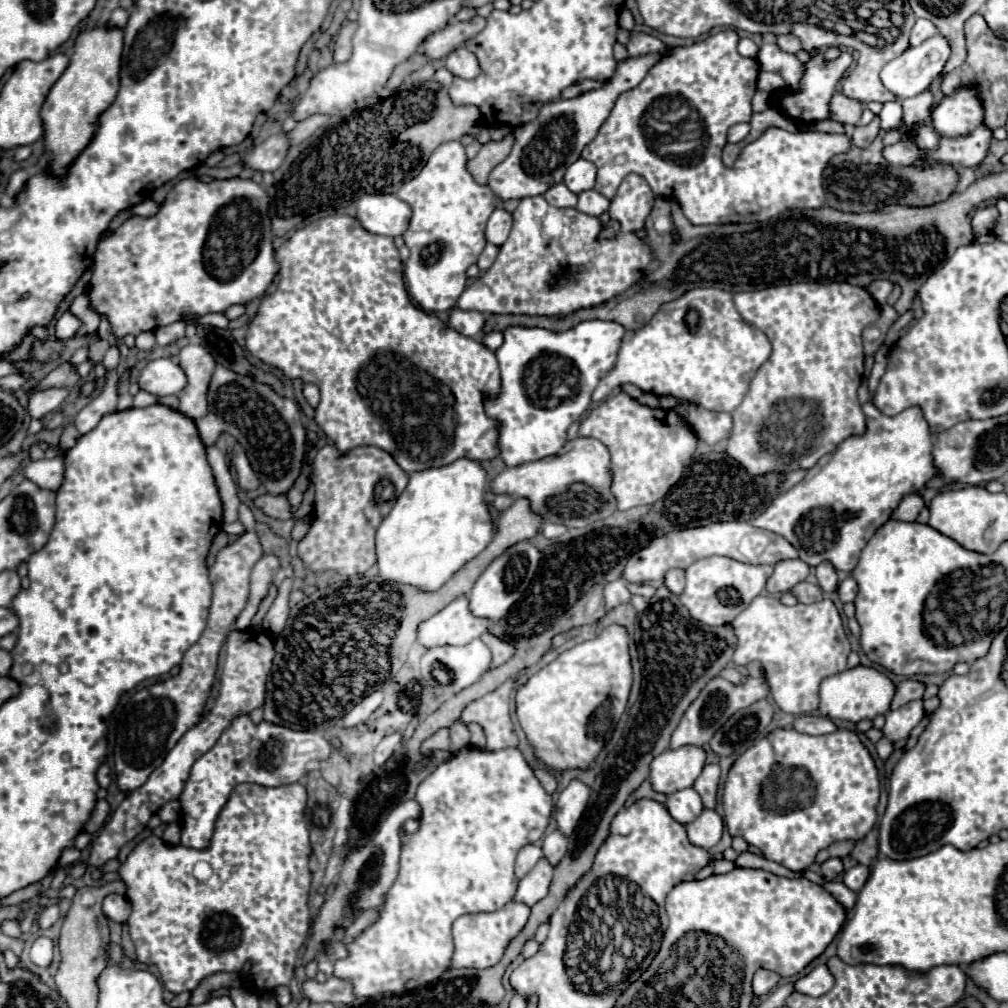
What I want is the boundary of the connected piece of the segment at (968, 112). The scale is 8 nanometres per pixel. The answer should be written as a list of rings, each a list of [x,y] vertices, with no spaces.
[[[969,86],[947,96],[931,114],[931,124],[939,136],[963,136],[983,122],[981,102]]]

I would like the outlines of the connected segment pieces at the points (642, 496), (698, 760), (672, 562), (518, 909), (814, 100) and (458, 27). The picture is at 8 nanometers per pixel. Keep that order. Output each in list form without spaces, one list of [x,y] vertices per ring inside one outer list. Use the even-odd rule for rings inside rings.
[[[623,390],[607,400],[603,400],[597,408],[593,408],[589,412],[589,416],[579,426],[579,436],[595,438],[607,446],[607,450],[611,454],[611,476],[613,476],[611,492],[617,500],[617,510],[629,510],[629,508],[643,506],[643,504],[655,504],[659,498],[663,498],[663,494],[667,494],[667,490],[675,482],[679,482],[679,478],[685,470],[685,462],[693,456],[697,442],[699,442],[693,428],[687,422],[683,422],[683,418],[675,410],[649,408],[649,406],[641,404],[639,400],[631,398]]]
[[[681,746],[677,750],[667,750],[651,762],[651,784],[657,792],[673,794],[677,790],[693,786],[699,778],[703,766],[707,764],[707,754],[699,746]]]
[[[713,522],[707,526],[699,528],[685,528],[685,530],[673,530],[665,534],[663,538],[653,538],[645,548],[637,550],[625,570],[623,578],[627,582],[651,582],[651,580],[663,580],[665,574],[673,568],[689,568],[693,562],[705,556],[729,556],[739,562],[749,562],[749,564],[777,564],[783,558],[797,558],[797,550],[779,534],[761,530],[751,526],[749,522]],[[769,534],[769,542],[767,542]]]
[[[509,902],[501,910],[489,914],[465,914],[455,920],[453,924],[453,938],[455,938],[455,954],[451,960],[453,968],[489,968],[499,962],[503,950],[509,942],[523,930],[529,918],[529,906],[519,902]]]
[[[843,52],[837,60],[833,62],[823,62],[823,56],[813,56],[813,60],[809,64],[805,64],[805,76],[803,76],[803,82],[801,82],[801,92],[795,94],[795,92],[781,92],[781,94],[775,94],[771,96],[771,102],[775,102],[779,106],[781,112],[785,112],[787,116],[799,120],[799,122],[819,122],[819,120],[825,120],[829,116],[829,100],[835,92],[835,84],[839,82],[841,74],[845,68],[849,68],[853,62],[851,54]]]
[[[475,16],[469,22],[453,22],[447,24],[443,30],[427,36],[421,44],[421,52],[429,58],[429,60],[439,60],[445,58],[451,50],[459,48],[463,42],[467,42],[469,38],[473,38],[475,34],[479,34],[485,26],[485,18]]]

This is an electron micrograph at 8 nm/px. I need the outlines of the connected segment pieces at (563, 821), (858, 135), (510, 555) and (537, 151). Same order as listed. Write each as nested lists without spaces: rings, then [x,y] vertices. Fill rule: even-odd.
[[[573,780],[559,796],[557,804],[555,804],[555,820],[557,820],[557,830],[563,836],[571,836],[585,806],[589,800],[589,788],[579,782]]]
[[[875,116],[869,126],[857,126],[855,128],[855,132],[853,132],[853,144],[857,148],[867,148],[867,146],[871,146],[871,142],[875,140],[877,134],[879,134],[879,118]]]
[[[529,540],[517,542],[511,548],[507,548],[501,556],[497,556],[487,566],[487,570],[475,582],[475,586],[469,594],[471,612],[479,618],[501,620],[509,612],[509,608],[519,600],[523,590],[527,590],[527,586],[531,584],[531,578],[535,576],[535,570],[539,566],[539,562],[541,562],[541,552]]]
[[[647,54],[643,58],[627,58],[625,62],[619,62],[619,70],[611,80],[607,80],[603,88],[585,92],[573,100],[555,100],[543,104],[537,118],[515,128],[515,144],[511,154],[499,166],[495,166],[489,176],[489,188],[493,194],[501,200],[539,196],[545,194],[547,188],[563,182],[567,168],[581,158],[583,148],[587,142],[591,142],[591,138],[595,138],[599,126],[605,122],[615,98],[621,92],[635,88],[655,62],[655,54]]]

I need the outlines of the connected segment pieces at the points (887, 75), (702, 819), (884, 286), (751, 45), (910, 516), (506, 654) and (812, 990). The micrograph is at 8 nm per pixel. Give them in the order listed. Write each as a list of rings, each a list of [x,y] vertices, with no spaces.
[[[935,34],[933,38],[925,40],[919,46],[911,46],[907,48],[899,58],[891,60],[883,70],[881,70],[881,82],[885,84],[887,90],[891,90],[893,94],[897,94],[899,98],[911,98],[917,96],[921,92],[925,92],[933,80],[937,80],[943,72],[945,62],[951,56],[951,46],[947,42],[947,38],[943,34]]]
[[[703,810],[699,818],[695,818],[695,822],[687,824],[685,828],[687,828],[691,844],[709,850],[721,840],[723,818],[715,810]]]
[[[875,280],[871,282],[871,286],[867,288],[871,292],[871,296],[877,300],[877,302],[887,302],[887,296],[891,294],[893,290],[893,282],[891,280]]]
[[[741,38],[739,40],[739,54],[741,56],[757,58],[757,52],[759,52],[759,48],[757,48],[757,44],[753,40],[749,40],[749,38]]]
[[[909,494],[909,496],[905,496],[901,502],[899,502],[899,506],[895,508],[895,512],[893,512],[893,520],[901,520],[901,522],[915,522],[915,518],[917,518],[917,514],[919,514],[919,510],[923,508],[923,500],[921,500],[921,496],[917,496],[917,494]]]
[[[483,634],[481,640],[483,640],[483,642],[489,646],[489,650],[493,652],[493,664],[491,664],[493,668],[501,666],[503,662],[507,662],[509,658],[515,656],[515,646],[513,646],[511,642],[505,642],[505,640],[501,640],[501,638],[493,636],[493,634]]]
[[[825,964],[813,968],[807,976],[803,976],[795,982],[797,992],[807,994],[807,996],[815,996],[815,998],[827,994],[831,988],[833,988],[833,976]]]

